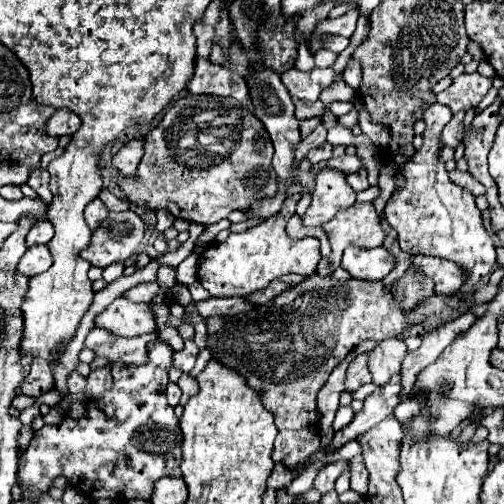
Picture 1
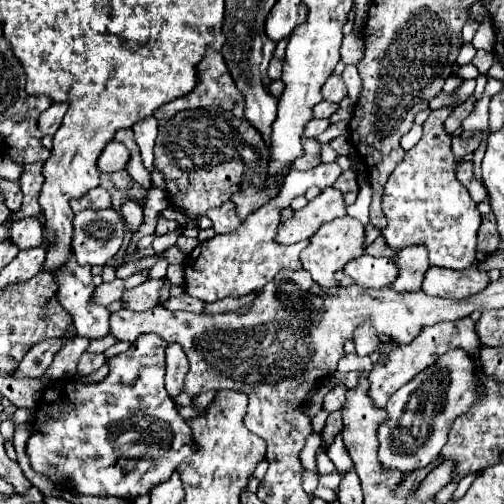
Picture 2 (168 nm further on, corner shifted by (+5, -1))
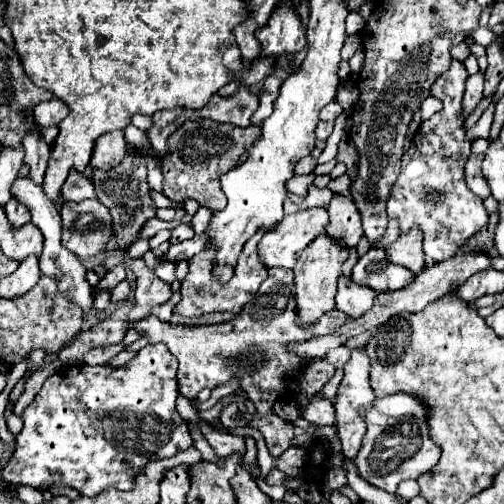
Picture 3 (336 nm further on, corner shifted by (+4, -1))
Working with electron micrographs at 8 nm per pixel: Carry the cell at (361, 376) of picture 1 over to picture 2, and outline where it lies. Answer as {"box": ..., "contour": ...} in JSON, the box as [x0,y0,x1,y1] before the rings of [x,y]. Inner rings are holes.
{"box":[323,385,347,413],"contour":[[[335,385],[323,399],[323,409],[327,409],[329,413],[331,411],[337,411],[343,407],[345,403],[345,393],[347,393],[347,387],[345,385]]]}

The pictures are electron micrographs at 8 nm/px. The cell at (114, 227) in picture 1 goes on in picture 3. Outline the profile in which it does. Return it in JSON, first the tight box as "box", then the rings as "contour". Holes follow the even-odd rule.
{"box":[62,199,112,257],"contour":[[[98,199],[62,203],[62,245],[78,257],[98,257],[112,237],[112,217]]]}

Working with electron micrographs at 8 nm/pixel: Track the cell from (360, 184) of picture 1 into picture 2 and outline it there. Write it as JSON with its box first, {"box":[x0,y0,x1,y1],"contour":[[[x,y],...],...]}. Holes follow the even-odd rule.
{"box":[335,169,359,193],"contour":[[[353,169],[343,171],[343,175],[335,181],[335,187],[337,187],[339,191],[343,191],[343,193],[349,193],[349,191],[357,193],[357,191],[359,191],[359,183],[357,183],[357,175],[355,175],[355,171],[353,171]]]}

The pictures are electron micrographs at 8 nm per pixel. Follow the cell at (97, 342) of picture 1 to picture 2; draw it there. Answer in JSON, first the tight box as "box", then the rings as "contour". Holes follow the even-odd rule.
{"box":[55,259,109,341],"contour":[[[69,259],[69,263],[57,271],[55,281],[59,285],[57,299],[73,317],[77,335],[89,341],[109,335],[109,311],[91,303],[95,289],[91,281],[91,267],[81,267],[75,259]]]}

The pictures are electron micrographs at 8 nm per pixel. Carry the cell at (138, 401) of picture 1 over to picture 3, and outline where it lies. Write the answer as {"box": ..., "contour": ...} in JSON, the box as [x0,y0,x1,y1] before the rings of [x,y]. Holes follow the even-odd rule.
{"box":[2,343,192,497],"contour":[[[158,343],[158,345],[146,345],[144,349],[140,349],[136,353],[136,357],[132,361],[128,361],[122,367],[110,367],[110,365],[76,365],[76,367],[60,367],[52,377],[46,379],[42,391],[34,397],[34,401],[26,407],[26,411],[22,413],[24,419],[24,427],[16,437],[16,449],[14,455],[8,459],[6,467],[2,469],[2,481],[8,485],[28,485],[40,491],[46,491],[52,483],[68,483],[72,489],[76,489],[80,495],[84,497],[94,497],[96,493],[100,493],[104,487],[114,485],[118,489],[132,489],[134,487],[134,475],[152,459],[166,459],[172,457],[174,453],[188,449],[192,445],[190,433],[188,433],[188,425],[186,421],[180,417],[180,413],[176,411],[176,397],[178,397],[178,383],[176,383],[176,369],[178,369],[178,361],[174,359],[174,355],[170,355],[170,351],[166,349],[166,345]]]}

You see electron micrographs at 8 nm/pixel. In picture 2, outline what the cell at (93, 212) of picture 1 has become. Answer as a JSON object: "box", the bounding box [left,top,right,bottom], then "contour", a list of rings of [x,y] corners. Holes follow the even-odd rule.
{"box":[71,187,111,213],"contour":[[[95,187],[87,195],[83,195],[81,199],[73,199],[73,203],[71,203],[73,213],[79,213],[83,209],[97,211],[97,209],[109,209],[109,207],[111,207],[111,195],[103,187]]]}

